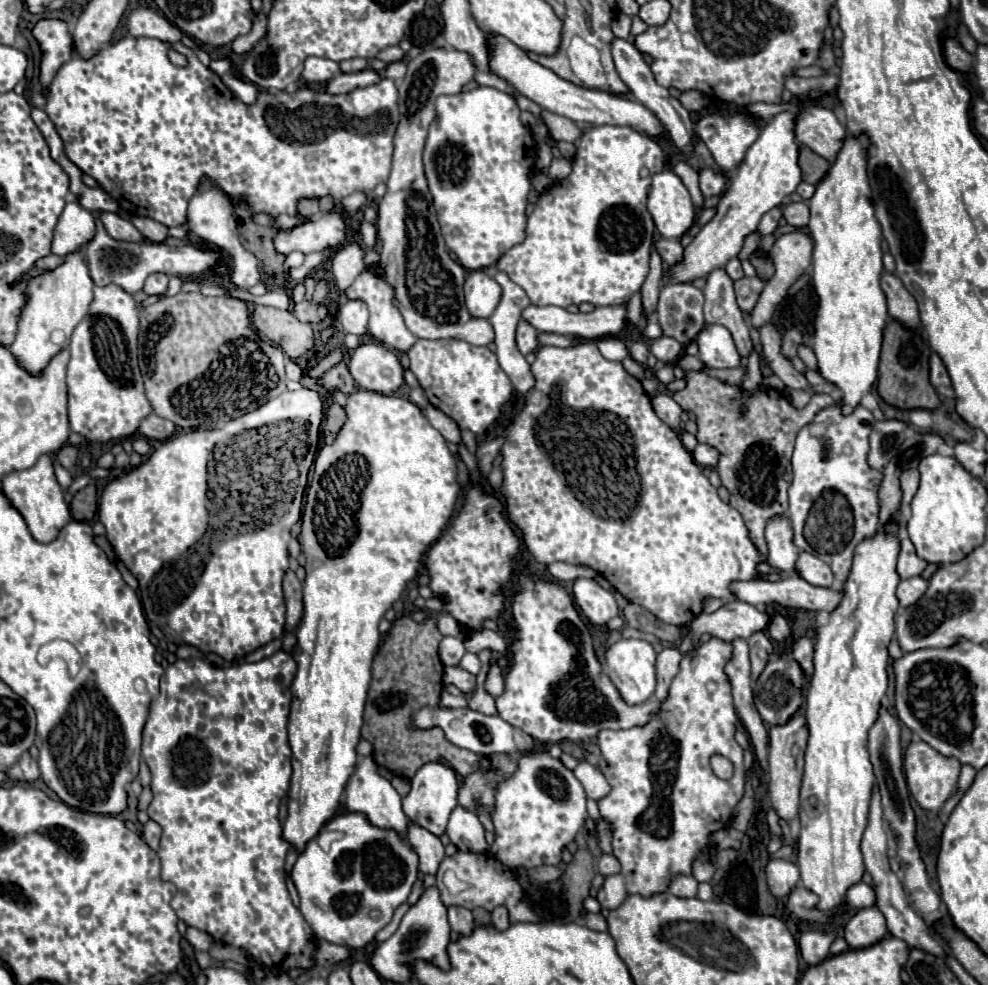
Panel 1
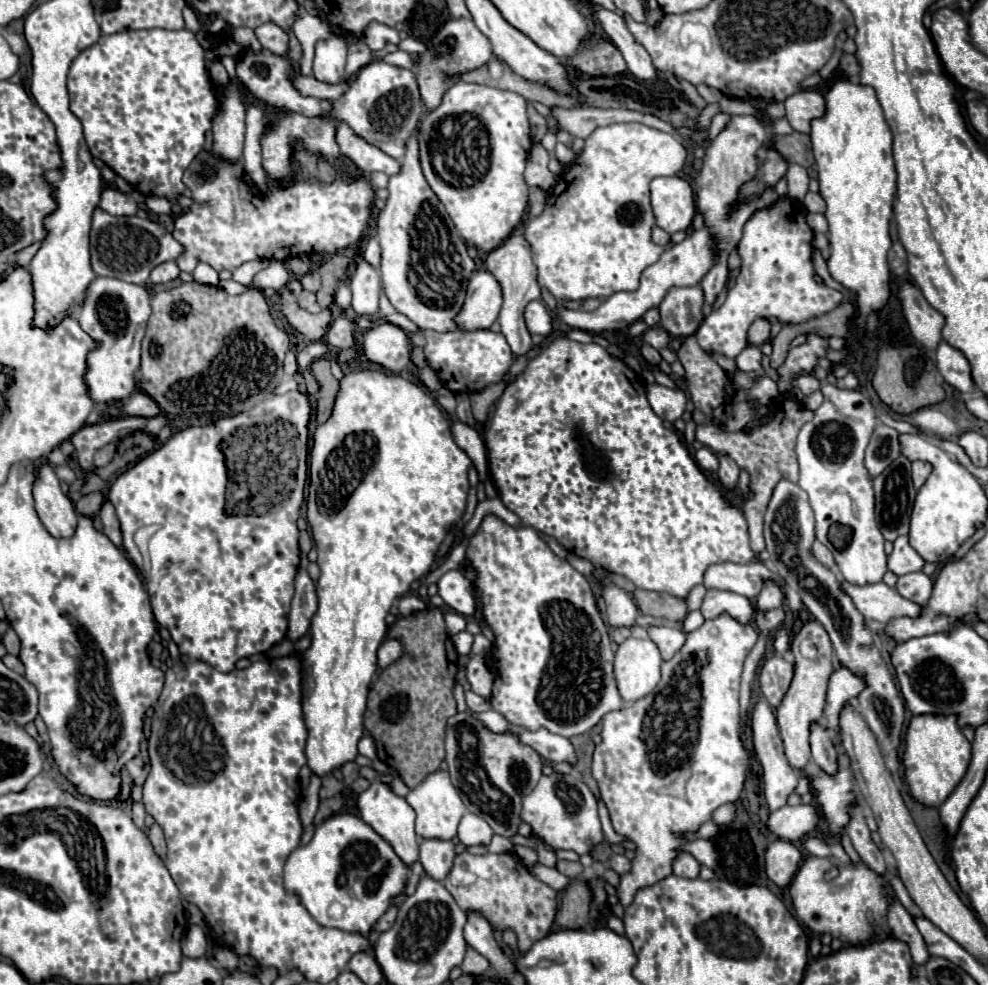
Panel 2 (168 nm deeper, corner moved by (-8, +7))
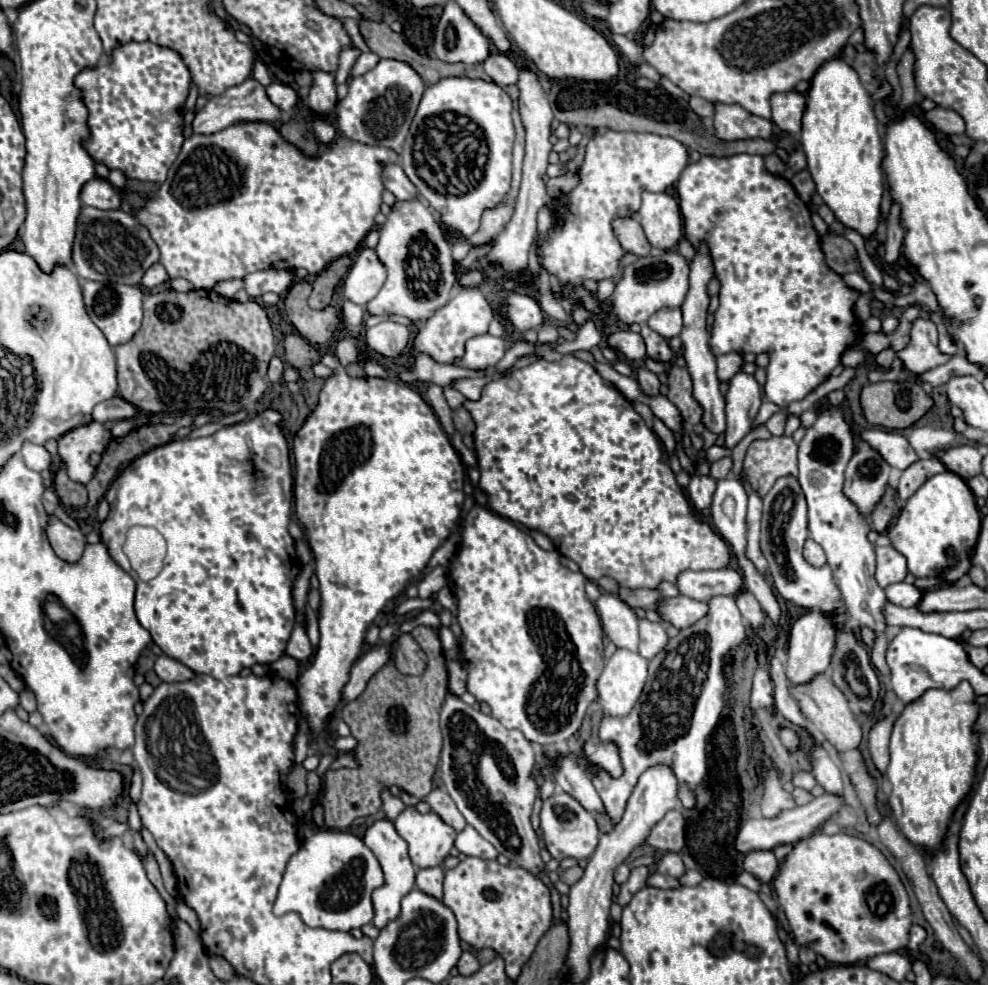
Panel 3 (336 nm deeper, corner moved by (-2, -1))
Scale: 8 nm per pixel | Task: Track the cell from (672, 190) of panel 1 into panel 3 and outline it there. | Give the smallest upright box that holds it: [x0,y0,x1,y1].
[639,193,683,249]

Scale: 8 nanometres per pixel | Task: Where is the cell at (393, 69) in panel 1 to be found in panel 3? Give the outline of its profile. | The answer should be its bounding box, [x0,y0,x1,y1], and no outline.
[351,51,379,77]

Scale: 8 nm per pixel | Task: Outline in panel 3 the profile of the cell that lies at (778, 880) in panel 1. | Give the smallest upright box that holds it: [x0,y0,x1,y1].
[743,851,779,883]

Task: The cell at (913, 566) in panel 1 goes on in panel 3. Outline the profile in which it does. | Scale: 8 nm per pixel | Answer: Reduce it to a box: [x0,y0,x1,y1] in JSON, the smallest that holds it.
[875,545,907,587]

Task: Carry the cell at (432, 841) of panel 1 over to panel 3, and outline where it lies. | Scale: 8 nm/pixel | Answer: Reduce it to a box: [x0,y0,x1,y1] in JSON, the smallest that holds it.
[417,867,443,899]

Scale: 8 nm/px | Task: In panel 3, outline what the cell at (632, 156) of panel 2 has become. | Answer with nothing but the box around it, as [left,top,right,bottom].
[543,131,689,293]

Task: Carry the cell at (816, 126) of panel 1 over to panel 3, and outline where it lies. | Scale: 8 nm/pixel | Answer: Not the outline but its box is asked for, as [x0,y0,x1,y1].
[771,91,805,133]

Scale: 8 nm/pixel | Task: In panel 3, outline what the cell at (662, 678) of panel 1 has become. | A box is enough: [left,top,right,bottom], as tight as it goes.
[639,619,669,659]

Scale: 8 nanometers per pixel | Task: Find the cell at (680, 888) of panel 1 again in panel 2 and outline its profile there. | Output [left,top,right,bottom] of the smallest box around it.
[673,851,701,879]

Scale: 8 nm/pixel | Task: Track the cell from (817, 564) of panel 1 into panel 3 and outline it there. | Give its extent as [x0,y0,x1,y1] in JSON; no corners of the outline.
[803,539,825,567]

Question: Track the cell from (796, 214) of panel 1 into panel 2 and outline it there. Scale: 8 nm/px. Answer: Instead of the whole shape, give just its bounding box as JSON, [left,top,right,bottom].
[803,193,825,213]

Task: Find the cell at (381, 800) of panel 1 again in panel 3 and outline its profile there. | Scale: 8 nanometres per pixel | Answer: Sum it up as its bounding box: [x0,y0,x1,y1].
[365,819,415,929]

